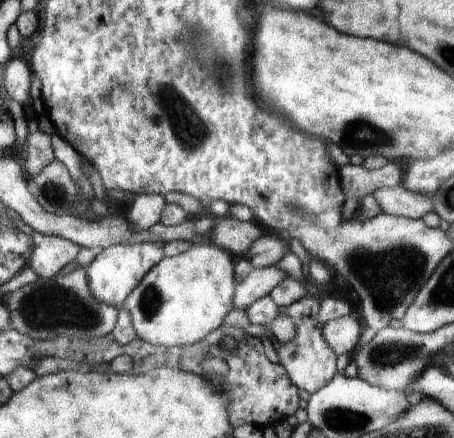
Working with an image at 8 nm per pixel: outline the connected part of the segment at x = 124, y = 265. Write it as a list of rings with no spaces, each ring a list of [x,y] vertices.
[[[149,242],[141,245],[121,244],[104,249],[87,267],[93,295],[107,305],[122,309],[139,284],[164,260],[166,245]]]

